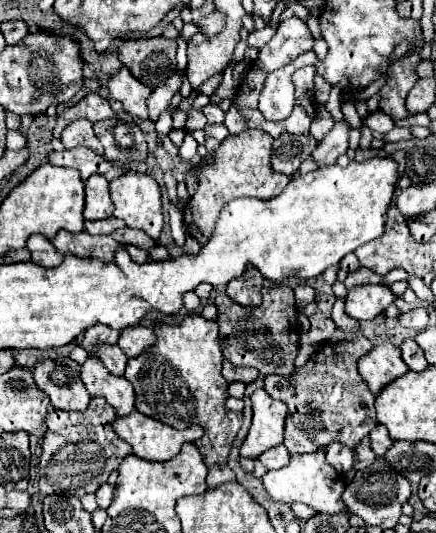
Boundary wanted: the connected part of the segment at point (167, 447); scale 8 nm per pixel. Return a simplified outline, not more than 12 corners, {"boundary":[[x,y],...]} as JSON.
{"boundary":[[137,410],[113,422],[133,454],[165,462],[201,426],[169,428]]}

